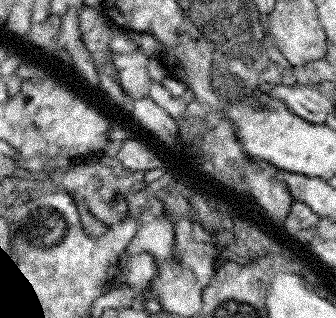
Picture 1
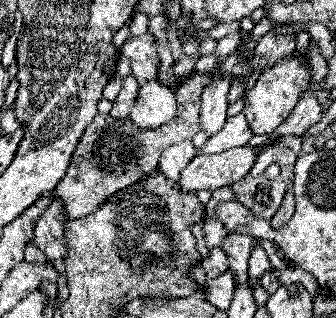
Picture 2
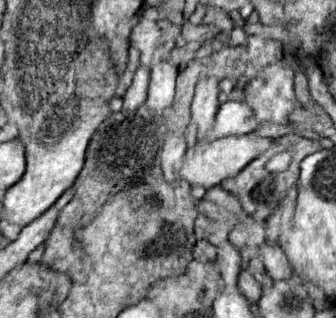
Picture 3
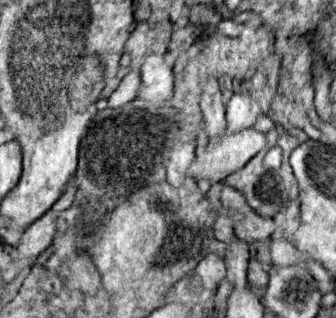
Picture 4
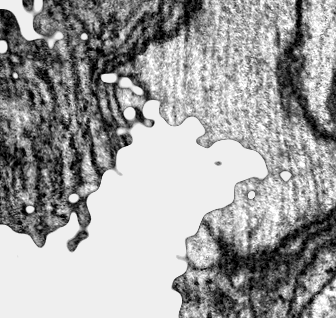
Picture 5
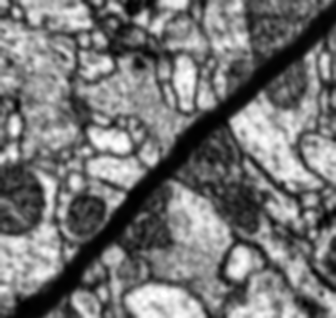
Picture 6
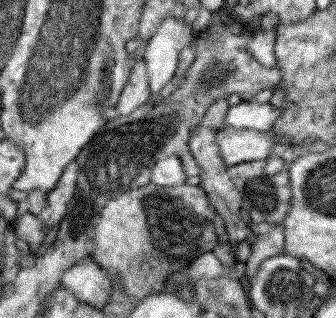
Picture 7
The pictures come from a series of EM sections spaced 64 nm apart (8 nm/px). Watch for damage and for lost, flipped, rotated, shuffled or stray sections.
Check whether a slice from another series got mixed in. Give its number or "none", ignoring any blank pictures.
5

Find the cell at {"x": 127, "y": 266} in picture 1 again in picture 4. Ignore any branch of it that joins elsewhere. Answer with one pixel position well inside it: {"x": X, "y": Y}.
{"x": 249, "y": 228}

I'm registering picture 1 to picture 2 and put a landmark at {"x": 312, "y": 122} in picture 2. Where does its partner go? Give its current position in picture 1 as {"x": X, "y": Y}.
{"x": 33, "y": 166}

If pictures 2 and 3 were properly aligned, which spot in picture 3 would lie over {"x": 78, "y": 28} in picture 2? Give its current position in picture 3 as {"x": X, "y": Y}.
{"x": 76, "y": 20}

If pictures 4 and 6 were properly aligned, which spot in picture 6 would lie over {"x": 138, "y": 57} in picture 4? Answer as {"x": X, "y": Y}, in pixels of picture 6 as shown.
{"x": 200, "y": 65}

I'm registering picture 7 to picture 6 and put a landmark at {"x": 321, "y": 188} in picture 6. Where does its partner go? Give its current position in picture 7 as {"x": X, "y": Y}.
{"x": 16, "y": 190}

